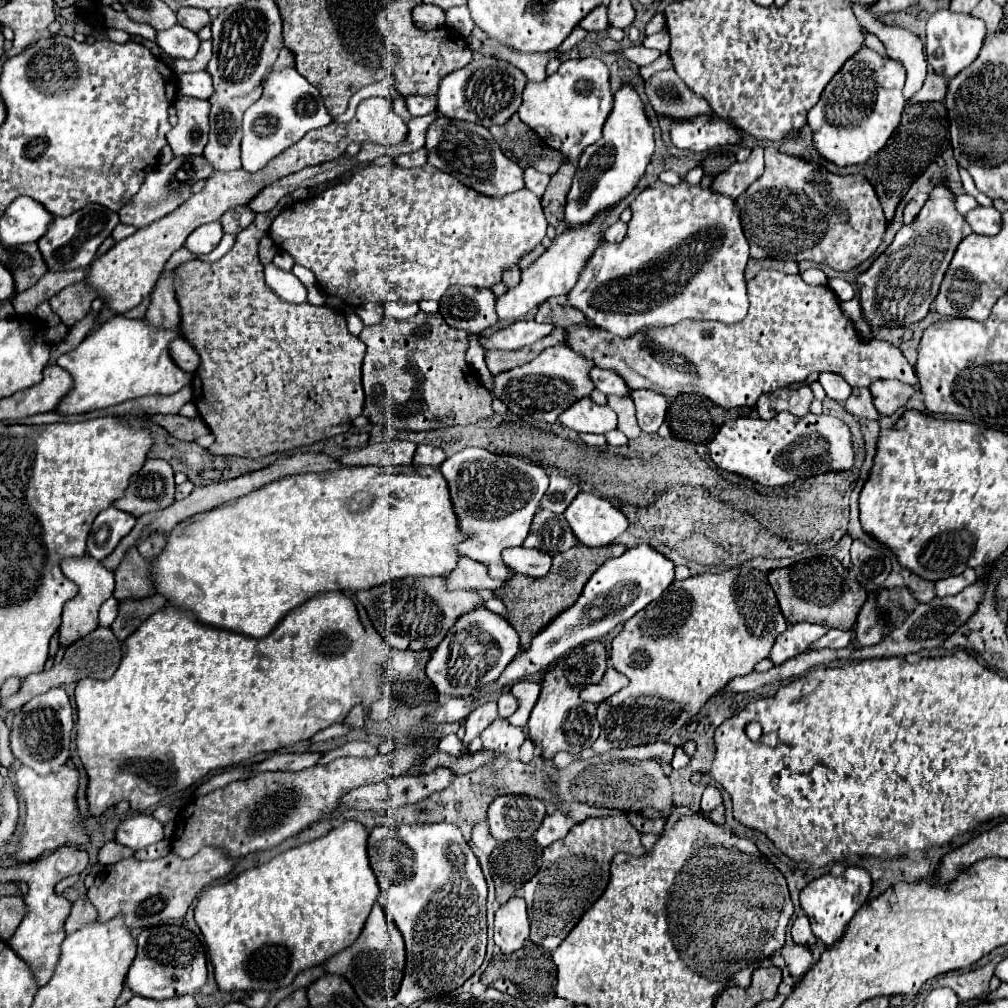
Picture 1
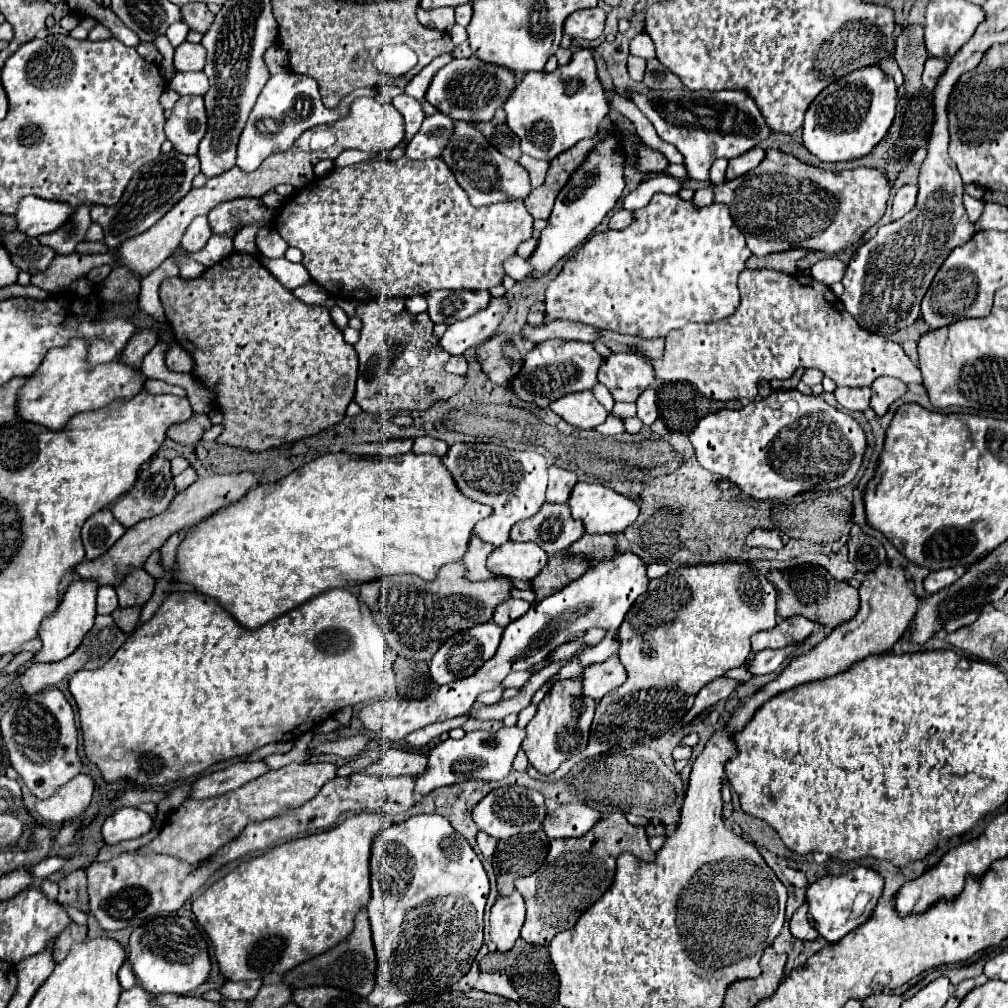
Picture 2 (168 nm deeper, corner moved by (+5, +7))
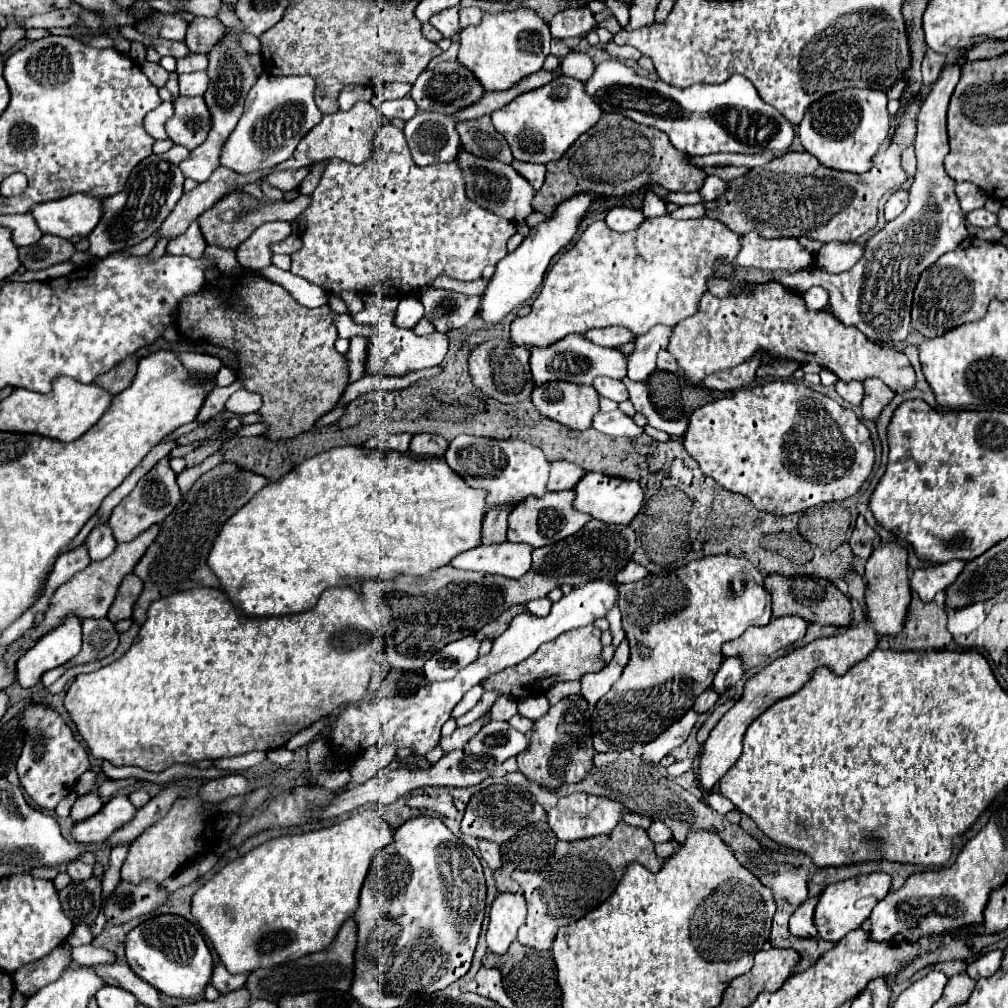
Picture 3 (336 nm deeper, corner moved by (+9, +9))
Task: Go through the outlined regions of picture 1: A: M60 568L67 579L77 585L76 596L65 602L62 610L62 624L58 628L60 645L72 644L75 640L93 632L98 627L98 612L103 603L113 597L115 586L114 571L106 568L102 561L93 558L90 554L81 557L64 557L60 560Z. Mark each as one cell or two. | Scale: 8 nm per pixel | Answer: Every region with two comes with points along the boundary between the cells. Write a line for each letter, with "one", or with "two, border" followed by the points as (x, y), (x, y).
A: one

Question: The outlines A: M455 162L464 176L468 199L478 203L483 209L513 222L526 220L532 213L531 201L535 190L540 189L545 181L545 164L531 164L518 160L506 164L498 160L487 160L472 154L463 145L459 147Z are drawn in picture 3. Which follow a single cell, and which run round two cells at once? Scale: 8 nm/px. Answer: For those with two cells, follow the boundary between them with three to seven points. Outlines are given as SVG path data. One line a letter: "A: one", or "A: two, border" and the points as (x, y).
A: two, border (511, 163), (523, 176), (535, 189)

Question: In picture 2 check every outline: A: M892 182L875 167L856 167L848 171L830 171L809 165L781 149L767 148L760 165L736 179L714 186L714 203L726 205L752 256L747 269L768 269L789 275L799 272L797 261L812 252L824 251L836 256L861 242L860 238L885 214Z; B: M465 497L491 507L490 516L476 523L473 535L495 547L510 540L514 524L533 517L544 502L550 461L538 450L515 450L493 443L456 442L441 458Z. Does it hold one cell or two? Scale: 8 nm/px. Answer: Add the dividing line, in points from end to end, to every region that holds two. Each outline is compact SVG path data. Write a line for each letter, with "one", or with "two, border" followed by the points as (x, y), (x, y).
A: two, border (813, 251), (808, 248), (795, 247), (779, 252), (753, 255)
B: one

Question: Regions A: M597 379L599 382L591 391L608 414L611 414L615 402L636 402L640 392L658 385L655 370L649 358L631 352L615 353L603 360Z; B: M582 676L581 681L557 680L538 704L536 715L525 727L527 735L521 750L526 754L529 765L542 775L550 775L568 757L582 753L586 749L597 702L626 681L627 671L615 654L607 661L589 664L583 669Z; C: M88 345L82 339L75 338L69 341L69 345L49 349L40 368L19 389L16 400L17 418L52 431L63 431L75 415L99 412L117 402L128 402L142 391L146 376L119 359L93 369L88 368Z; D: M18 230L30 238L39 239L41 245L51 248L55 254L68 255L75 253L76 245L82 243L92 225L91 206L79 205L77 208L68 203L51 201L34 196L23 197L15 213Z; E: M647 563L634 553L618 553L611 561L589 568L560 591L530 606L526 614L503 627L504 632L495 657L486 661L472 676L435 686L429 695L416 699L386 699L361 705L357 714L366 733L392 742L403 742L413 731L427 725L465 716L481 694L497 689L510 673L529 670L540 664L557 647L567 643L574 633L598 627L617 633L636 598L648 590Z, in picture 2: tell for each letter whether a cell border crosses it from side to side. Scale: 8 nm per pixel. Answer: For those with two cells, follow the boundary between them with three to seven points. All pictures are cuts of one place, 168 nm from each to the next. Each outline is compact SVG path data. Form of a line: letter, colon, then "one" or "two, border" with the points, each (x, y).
A: two, border (598, 382), (607, 389), (614, 402)
B: two, border (581, 681), (582, 693), (596, 702)
C: one
D: two, border (75, 208), (68, 219), (57, 229), (39, 234), (36, 237)
E: one

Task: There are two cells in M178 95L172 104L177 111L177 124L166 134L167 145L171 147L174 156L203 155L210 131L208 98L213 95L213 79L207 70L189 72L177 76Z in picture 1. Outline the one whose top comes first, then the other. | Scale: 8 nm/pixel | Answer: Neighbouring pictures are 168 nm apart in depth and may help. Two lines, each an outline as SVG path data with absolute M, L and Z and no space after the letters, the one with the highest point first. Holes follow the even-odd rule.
M207 70L177 76L178 95L208 100L213 95L213 79Z
M177 95L172 105L179 118L166 134L167 145L174 156L203 155L210 131L209 101Z

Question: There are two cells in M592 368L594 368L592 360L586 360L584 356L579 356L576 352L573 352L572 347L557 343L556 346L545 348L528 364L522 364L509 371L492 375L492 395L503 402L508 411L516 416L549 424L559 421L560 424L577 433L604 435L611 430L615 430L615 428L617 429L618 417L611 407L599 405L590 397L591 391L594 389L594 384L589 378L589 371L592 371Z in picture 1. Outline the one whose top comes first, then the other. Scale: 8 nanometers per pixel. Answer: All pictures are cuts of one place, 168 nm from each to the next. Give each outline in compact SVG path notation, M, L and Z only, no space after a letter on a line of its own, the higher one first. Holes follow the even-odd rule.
M557 343L540 352L528 364L516 366L506 372L492 375L492 395L505 404L512 414L549 424L558 421L559 415L581 398L590 397L594 384L589 378L594 364L573 352L572 347Z
M591 397L581 398L559 415L559 423L577 433L604 435L617 429L618 417L608 405L599 405Z

